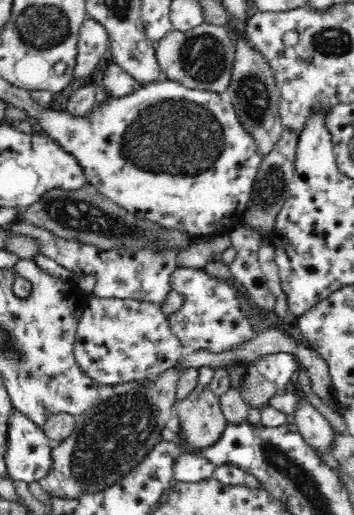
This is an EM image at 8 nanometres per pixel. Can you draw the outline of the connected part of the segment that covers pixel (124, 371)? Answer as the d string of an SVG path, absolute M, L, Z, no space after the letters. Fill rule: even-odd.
M91 295L78 323L74 356L79 367L88 377L101 386L119 385L128 382L153 382L166 371L180 366L181 342L172 334L168 318L160 312L158 304L125 299L104 299Z

